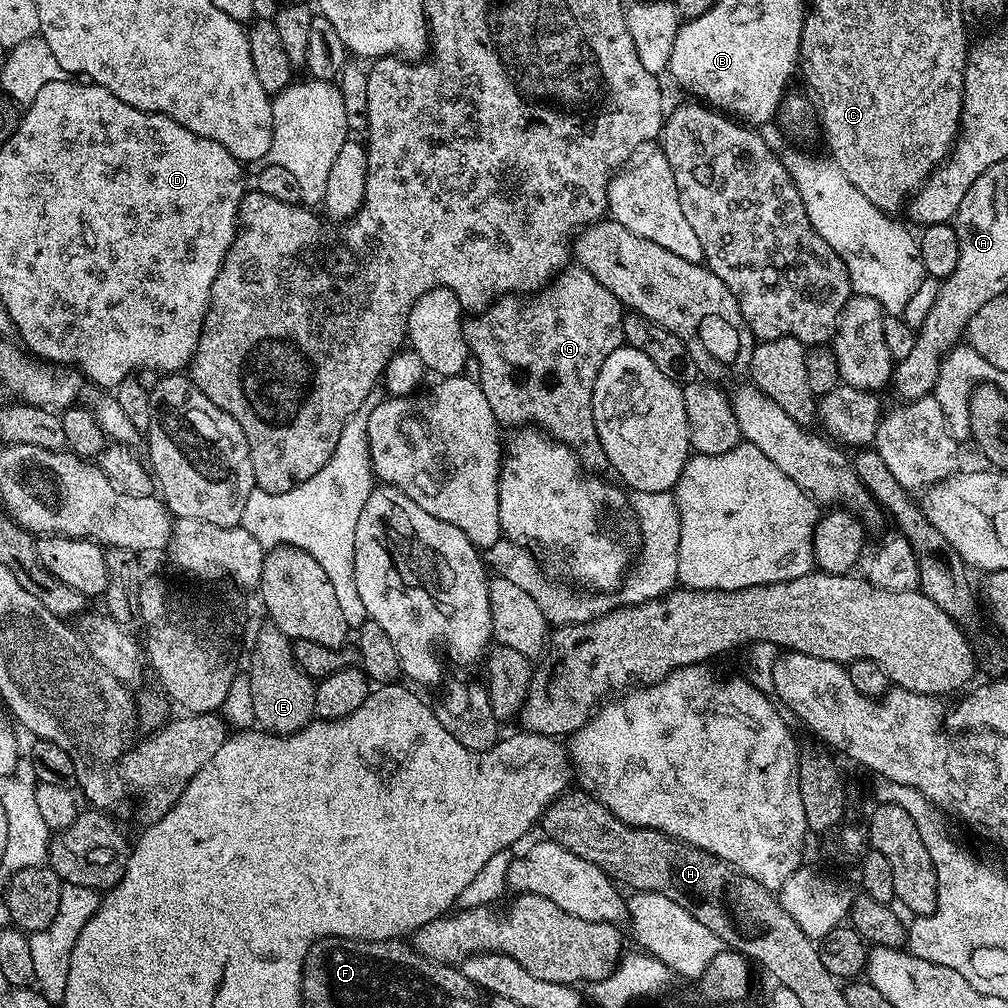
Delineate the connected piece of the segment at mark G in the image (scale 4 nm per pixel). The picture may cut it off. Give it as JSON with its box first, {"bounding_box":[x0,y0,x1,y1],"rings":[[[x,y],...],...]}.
{"bounding_box":[464,266,625,473],"rings":[[[569,266],[547,288],[542,288],[539,292],[529,295],[527,299],[516,294],[504,296],[490,305],[484,312],[469,315],[464,320],[464,337],[468,343],[471,359],[474,361],[474,368],[476,364],[477,373],[475,372],[475,375],[478,377],[480,389],[482,394],[486,394],[486,402],[490,402],[490,410],[494,410],[494,418],[497,424],[501,426],[507,426],[507,424],[516,424],[512,426],[535,426],[547,432],[552,439],[566,445],[579,458],[580,463],[584,465],[589,473],[603,473],[608,468],[608,459],[606,458],[606,450],[602,450],[598,430],[594,426],[594,406],[592,405],[594,382],[598,378],[598,370],[602,370],[602,362],[606,362],[606,358],[610,358],[610,354],[614,354],[614,350],[618,350],[624,344],[622,322],[624,321],[625,311],[624,305],[618,302],[618,298],[614,298],[614,294],[610,294],[610,290],[606,290],[606,286],[602,286],[602,282],[598,282],[598,278],[594,278],[594,274],[590,274],[585,268],[579,266]]]}

